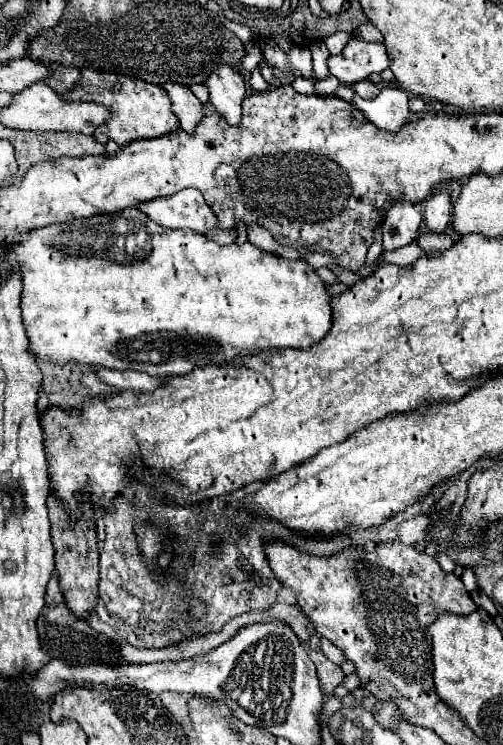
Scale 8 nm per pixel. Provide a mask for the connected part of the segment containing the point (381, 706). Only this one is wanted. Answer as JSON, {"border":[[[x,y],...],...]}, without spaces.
{"border":[[[378,701],[376,705],[374,705],[374,717],[376,717],[376,721],[384,727],[384,729],[392,729],[394,727],[394,719],[400,719],[400,713],[398,713],[398,709],[388,701],[388,703],[384,703],[384,701]]]}

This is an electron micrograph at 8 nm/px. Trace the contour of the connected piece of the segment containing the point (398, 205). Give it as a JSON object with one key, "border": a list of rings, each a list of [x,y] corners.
{"border":[[[396,201],[386,211],[386,217],[382,223],[384,251],[394,251],[404,245],[410,245],[418,235],[420,221],[422,221],[422,213],[418,211],[418,207],[404,201]]]}

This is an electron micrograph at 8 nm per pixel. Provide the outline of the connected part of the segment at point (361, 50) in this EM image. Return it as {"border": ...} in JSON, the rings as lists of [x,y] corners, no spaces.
{"border":[[[352,37],[340,55],[328,57],[328,71],[340,85],[354,85],[372,73],[380,73],[390,65],[384,43],[370,43]]]}

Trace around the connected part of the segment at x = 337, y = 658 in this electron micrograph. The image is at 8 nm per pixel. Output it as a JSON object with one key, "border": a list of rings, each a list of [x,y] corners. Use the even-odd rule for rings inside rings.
{"border":[[[322,641],[322,645],[320,645],[320,649],[322,649],[322,653],[334,663],[334,665],[340,665],[342,661],[344,661],[344,655],[342,655],[342,651],[338,649],[338,647],[334,647],[330,641]]]}

